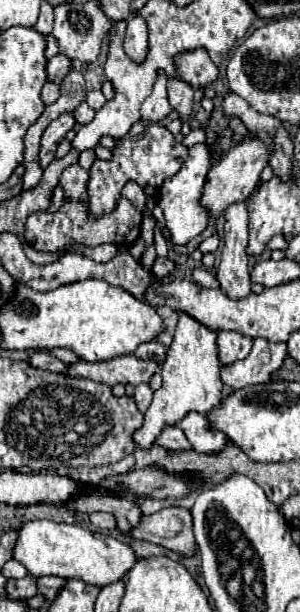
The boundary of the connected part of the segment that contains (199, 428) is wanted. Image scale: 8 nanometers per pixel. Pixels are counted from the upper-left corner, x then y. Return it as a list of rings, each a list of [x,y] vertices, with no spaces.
[[[189,412],[181,422],[181,430],[185,432],[187,440],[191,442],[193,450],[199,454],[215,454],[227,446],[227,436],[223,432],[209,432],[207,418],[197,412]]]

